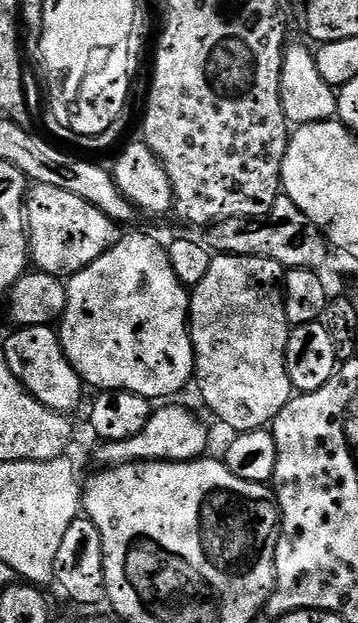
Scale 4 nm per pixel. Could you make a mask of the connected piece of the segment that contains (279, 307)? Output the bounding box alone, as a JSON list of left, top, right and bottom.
[190,254,294,432]

